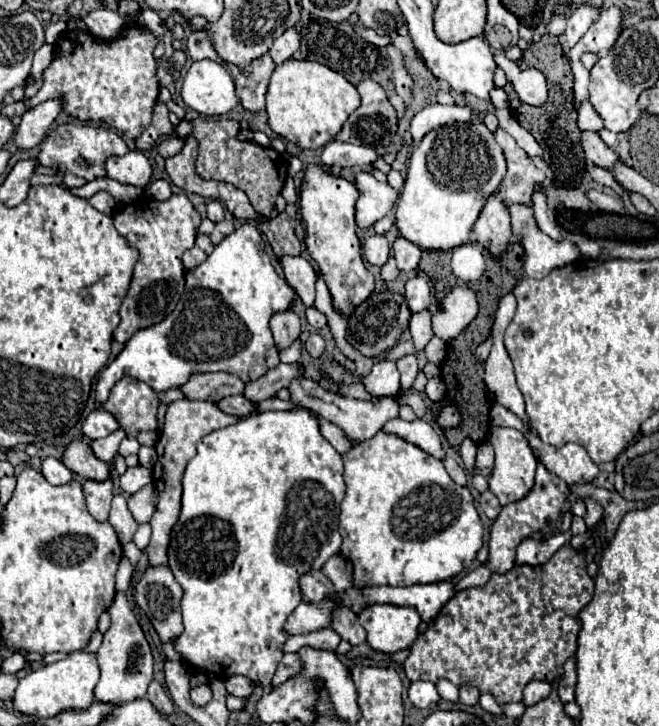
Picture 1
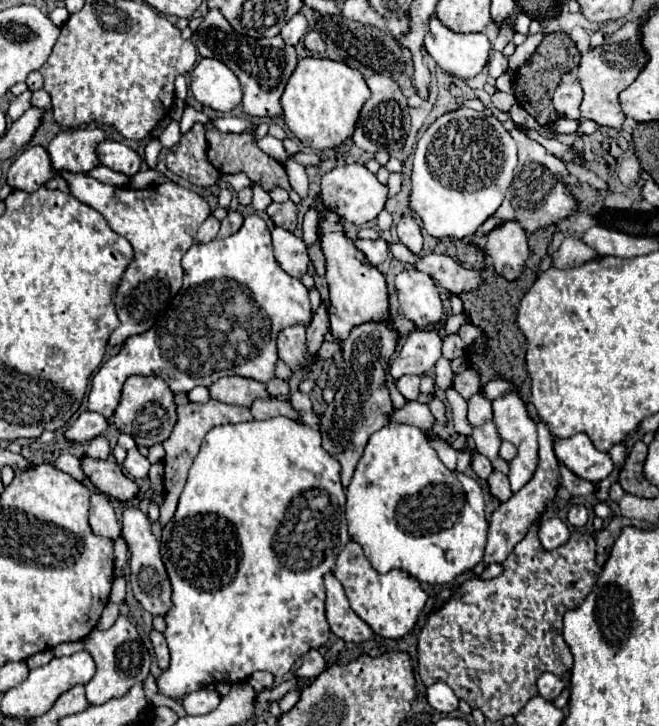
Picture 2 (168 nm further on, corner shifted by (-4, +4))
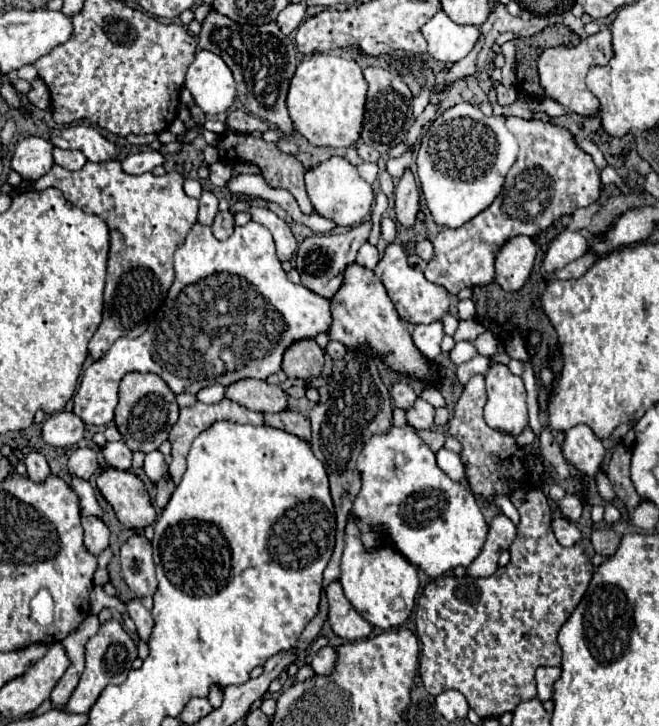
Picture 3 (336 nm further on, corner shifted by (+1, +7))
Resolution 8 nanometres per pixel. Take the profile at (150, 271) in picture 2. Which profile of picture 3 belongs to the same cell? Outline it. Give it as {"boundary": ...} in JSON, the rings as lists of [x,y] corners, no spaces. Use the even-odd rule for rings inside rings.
{"boundary":[[[109,159],[101,163],[91,163],[87,161],[83,169],[79,171],[69,171],[59,165],[53,165],[51,171],[37,181],[21,181],[15,187],[15,193],[25,193],[25,191],[43,191],[47,187],[59,189],[67,201],[71,201],[75,207],[83,209],[85,213],[93,213],[101,217],[107,227],[109,227],[109,261],[107,261],[107,283],[105,283],[105,297],[103,297],[103,321],[95,335],[89,341],[89,355],[91,359],[101,359],[109,347],[119,339],[119,337],[129,337],[135,339],[139,337],[149,323],[155,319],[155,313],[159,311],[161,303],[167,297],[167,291],[173,283],[173,253],[179,247],[179,243],[185,241],[187,233],[191,231],[191,225],[197,221],[197,199],[191,199],[183,191],[183,177],[173,171],[165,173],[161,177],[153,173],[143,173],[143,175],[129,175],[121,169],[119,159]]]}

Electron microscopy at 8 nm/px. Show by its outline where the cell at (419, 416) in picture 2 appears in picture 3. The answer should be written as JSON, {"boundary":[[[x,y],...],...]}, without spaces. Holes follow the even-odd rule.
{"boundary":[[[417,399],[415,405],[407,411],[407,423],[415,429],[431,429],[435,417],[435,407],[423,399]]]}

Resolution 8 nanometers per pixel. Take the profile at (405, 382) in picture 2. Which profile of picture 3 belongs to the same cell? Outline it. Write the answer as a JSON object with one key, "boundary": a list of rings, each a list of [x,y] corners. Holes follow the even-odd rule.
{"boundary":[[[399,381],[399,383],[395,383],[395,385],[393,385],[391,399],[393,399],[395,407],[399,407],[399,409],[403,409],[403,411],[407,411],[407,409],[411,409],[411,407],[413,407],[413,403],[415,403],[417,395],[415,395],[415,391],[411,389],[411,385],[409,385],[407,381]]]}

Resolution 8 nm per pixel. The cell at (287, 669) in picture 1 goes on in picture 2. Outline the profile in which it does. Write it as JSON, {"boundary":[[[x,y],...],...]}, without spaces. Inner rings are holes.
{"boundary":[[[308,650],[300,668],[296,670],[296,676],[298,678],[316,678],[324,670],[326,670],[326,660],[320,656],[320,652],[318,650]]]}

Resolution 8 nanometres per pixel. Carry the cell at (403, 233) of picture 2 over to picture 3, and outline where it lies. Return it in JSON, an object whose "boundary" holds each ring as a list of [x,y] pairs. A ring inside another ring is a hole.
{"boundary":[[[405,169],[403,177],[399,179],[399,185],[395,187],[397,221],[405,227],[411,227],[415,223],[417,211],[419,211],[419,185],[417,185],[411,169]]]}

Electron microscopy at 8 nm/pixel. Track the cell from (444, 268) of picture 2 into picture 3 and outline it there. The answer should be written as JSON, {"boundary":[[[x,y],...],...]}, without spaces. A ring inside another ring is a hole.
{"boundary":[[[507,117],[507,127],[517,137],[521,149],[501,193],[477,217],[457,229],[443,229],[433,239],[435,257],[427,263],[425,277],[431,283],[443,285],[453,295],[463,287],[489,285],[493,281],[495,255],[509,239],[519,235],[535,237],[559,217],[589,207],[599,199],[599,169],[591,155],[577,147],[569,129],[521,117]]]}

